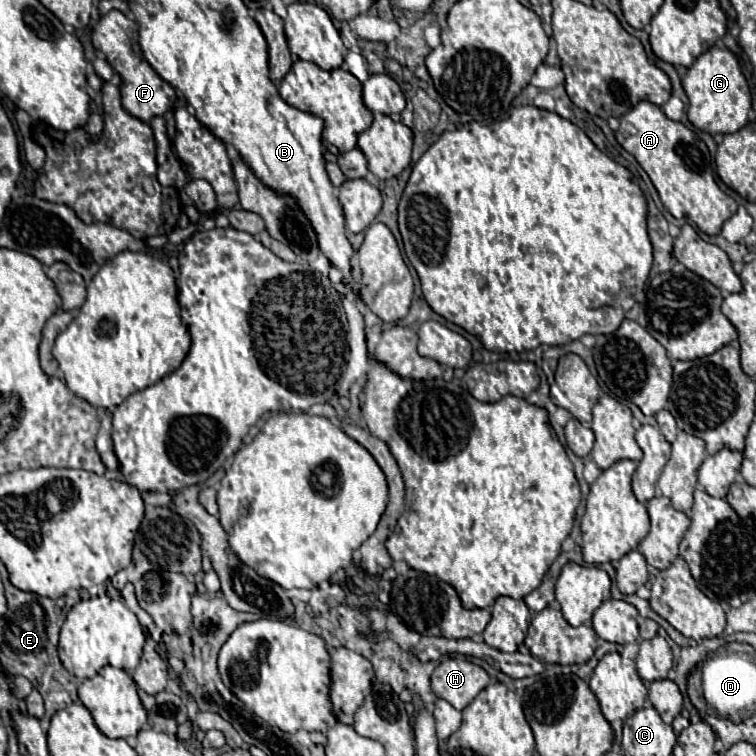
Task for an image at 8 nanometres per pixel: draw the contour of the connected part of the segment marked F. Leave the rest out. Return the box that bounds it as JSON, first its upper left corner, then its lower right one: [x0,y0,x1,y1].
[93,10,176,122]

